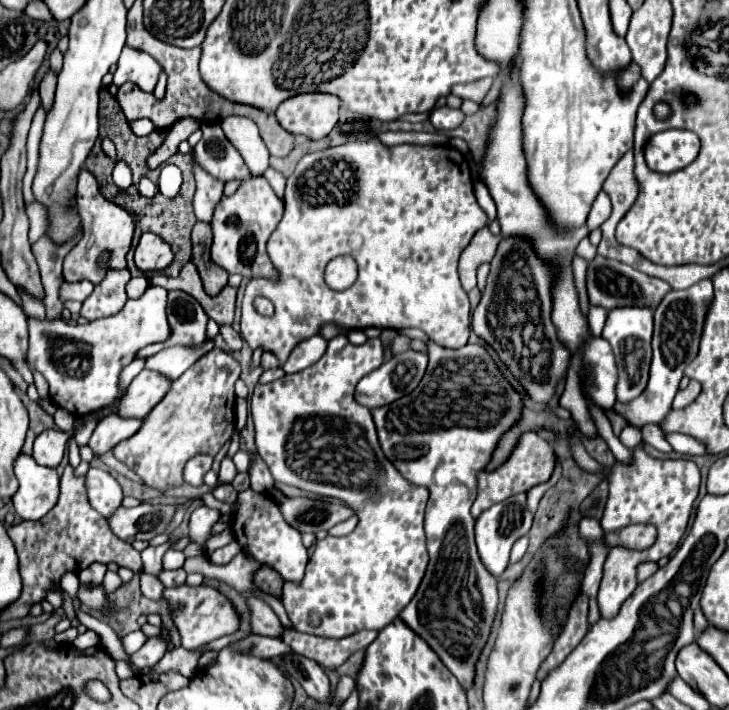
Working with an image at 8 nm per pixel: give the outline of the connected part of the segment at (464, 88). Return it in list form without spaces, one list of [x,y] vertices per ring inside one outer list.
[[[480,79],[480,81],[474,81],[474,83],[462,83],[462,85],[456,85],[454,87],[454,95],[460,97],[460,99],[470,99],[470,101],[476,101],[480,103],[486,93],[490,91],[492,87],[492,79]]]

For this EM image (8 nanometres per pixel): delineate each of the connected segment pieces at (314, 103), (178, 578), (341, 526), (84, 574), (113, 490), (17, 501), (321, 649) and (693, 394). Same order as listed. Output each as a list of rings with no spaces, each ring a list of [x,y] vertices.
[[[328,93],[294,95],[276,109],[278,123],[292,135],[306,135],[308,139],[326,137],[338,121],[340,99]]]
[[[178,569],[178,571],[160,571],[158,573],[158,579],[166,587],[174,587],[174,585],[180,585],[180,583],[186,581],[186,571],[184,569]]]
[[[352,515],[352,517],[348,517],[346,521],[334,525],[332,529],[328,529],[328,535],[348,535],[348,533],[356,527],[356,523],[358,523],[358,517]]]
[[[94,563],[94,565],[90,565],[88,569],[80,571],[80,573],[78,573],[78,579],[80,579],[82,585],[100,585],[102,579],[104,579],[104,575],[106,575],[106,565]]]
[[[90,467],[86,475],[86,489],[88,489],[90,505],[106,519],[112,517],[112,513],[122,505],[122,499],[124,499],[122,487],[110,473],[102,469]]]
[[[20,455],[14,463],[14,473],[20,481],[16,497],[12,497],[14,509],[22,519],[42,519],[58,501],[60,477],[56,469],[38,465],[32,457]]]
[[[286,629],[282,641],[288,643],[294,653],[300,653],[326,669],[338,669],[352,653],[366,649],[374,639],[376,631],[360,631],[344,639],[326,639],[308,633],[300,633],[296,629]]]
[[[692,379],[690,385],[674,397],[674,405],[672,405],[672,407],[674,407],[674,409],[684,409],[684,407],[690,405],[698,395],[700,395],[700,383]]]

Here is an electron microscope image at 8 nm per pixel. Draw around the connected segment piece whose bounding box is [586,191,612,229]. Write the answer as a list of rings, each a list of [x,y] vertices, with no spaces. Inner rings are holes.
[[[602,191],[602,193],[596,197],[596,201],[594,201],[594,205],[592,205],[592,211],[590,211],[590,215],[588,215],[588,221],[586,221],[588,229],[600,227],[600,225],[610,217],[610,211],[612,211],[610,199],[608,199],[608,195]]]

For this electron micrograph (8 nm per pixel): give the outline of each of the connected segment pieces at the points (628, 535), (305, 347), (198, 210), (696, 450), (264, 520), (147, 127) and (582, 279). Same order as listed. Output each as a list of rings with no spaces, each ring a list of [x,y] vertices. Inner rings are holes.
[[[626,525],[620,533],[604,533],[604,545],[612,547],[626,547],[626,549],[648,549],[656,541],[656,527],[654,525]]]
[[[308,337],[308,341],[302,341],[288,357],[288,361],[282,365],[284,373],[298,373],[310,365],[314,365],[326,351],[326,341],[322,337]]]
[[[190,151],[192,155],[192,171],[194,171],[194,179],[196,179],[196,195],[194,195],[194,213],[200,221],[210,221],[216,203],[222,197],[224,191],[224,181],[212,177],[210,173],[204,173],[204,169],[200,169],[200,165],[194,159],[194,151]]]
[[[668,433],[664,439],[672,445],[672,449],[676,453],[682,453],[682,455],[706,455],[706,447],[700,441],[688,437],[688,435]]]
[[[252,489],[238,493],[238,509],[234,517],[234,537],[240,547],[264,565],[270,565],[286,581],[300,581],[308,563],[308,549],[302,545],[302,535],[292,529],[280,515],[276,503],[264,495],[256,495]],[[262,505],[266,511],[262,511]]]
[[[136,119],[136,121],[130,121],[130,129],[136,135],[148,135],[154,131],[154,123],[150,119]]]
[[[576,255],[572,261],[572,267],[574,273],[574,281],[578,291],[580,308],[582,309],[584,315],[587,317],[590,307],[586,289],[586,273],[588,263],[583,258]]]

